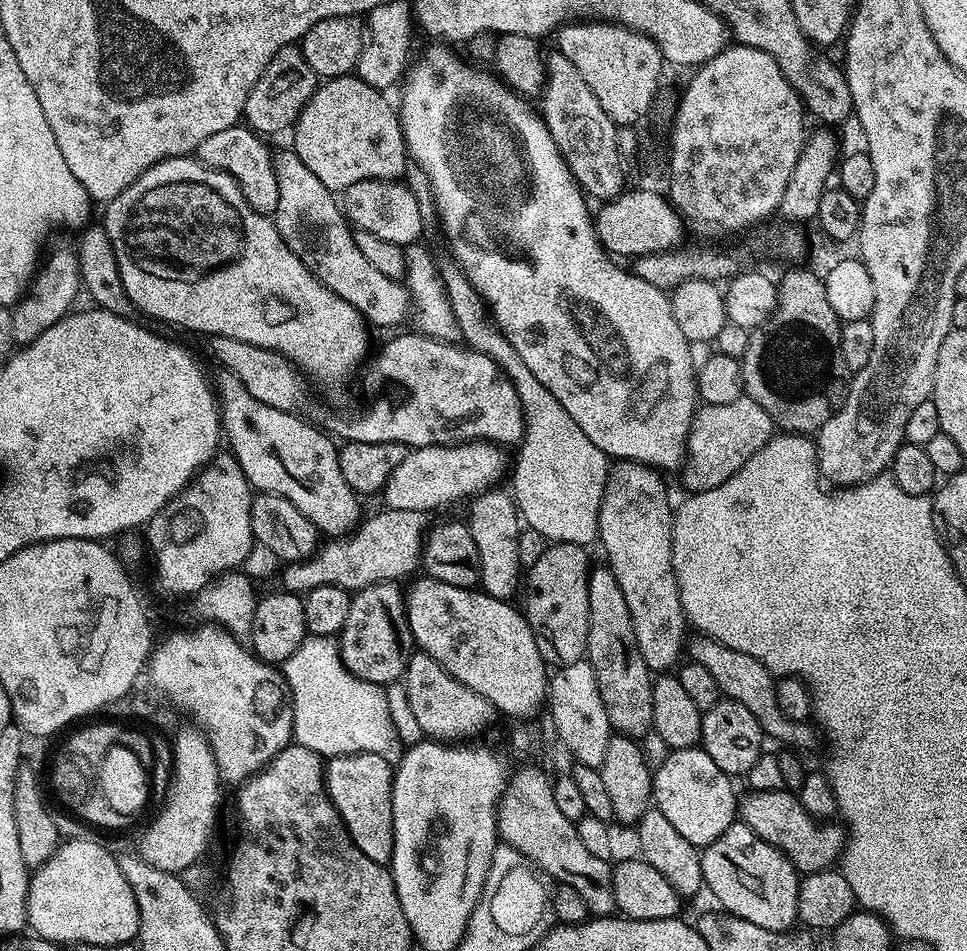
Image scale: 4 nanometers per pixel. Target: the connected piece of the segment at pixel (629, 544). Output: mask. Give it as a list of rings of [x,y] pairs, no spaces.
[[[622,460],[613,465],[604,481],[604,497],[598,514],[598,544],[604,547],[604,552],[608,555],[606,567],[614,574],[622,590],[622,598],[626,598],[626,610],[630,610],[634,634],[646,666],[653,673],[664,674],[671,669],[668,667],[672,663],[675,665],[681,659],[679,656],[684,648],[684,624],[686,628],[680,587],[676,585],[676,575],[672,572],[674,504],[668,501],[668,488],[657,469],[636,460]]]

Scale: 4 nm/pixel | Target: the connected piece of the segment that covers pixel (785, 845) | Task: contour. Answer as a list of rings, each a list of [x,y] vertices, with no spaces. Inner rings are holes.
[[[756,790],[749,791],[748,797],[739,801],[738,816],[763,841],[779,848],[790,859],[797,872],[804,876],[827,871],[840,858],[847,843],[848,836],[843,825],[838,824],[835,828],[832,840],[831,832],[824,828],[826,826],[820,827],[817,824],[802,806],[797,793],[792,790],[788,790],[785,796],[760,796]]]

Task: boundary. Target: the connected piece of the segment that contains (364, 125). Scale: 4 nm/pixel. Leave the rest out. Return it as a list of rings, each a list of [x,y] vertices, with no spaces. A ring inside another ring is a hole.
[[[349,74],[325,79],[304,101],[294,125],[294,151],[332,193],[343,193],[345,188],[353,188],[363,180],[395,180],[403,177],[404,167],[410,164],[399,111],[384,96],[387,95],[381,89]]]

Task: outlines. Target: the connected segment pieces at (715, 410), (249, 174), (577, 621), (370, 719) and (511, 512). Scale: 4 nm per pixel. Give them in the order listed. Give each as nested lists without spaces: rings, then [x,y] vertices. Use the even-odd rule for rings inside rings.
[[[743,394],[734,402],[697,407],[688,432],[686,461],[682,466],[685,489],[704,492],[707,488],[722,486],[722,482],[734,475],[773,435],[774,425],[766,410]]]
[[[233,126],[210,134],[195,150],[197,160],[210,166],[217,173],[229,172],[240,183],[244,200],[256,212],[275,213],[278,206],[278,178],[273,153],[263,144],[261,137],[247,126]],[[241,127],[241,128],[240,128]]]
[[[560,544],[548,549],[526,572],[522,611],[538,642],[538,650],[549,665],[559,666],[585,659],[588,650],[588,577],[590,563],[579,544]]]
[[[307,635],[299,644],[298,650],[284,660],[280,669],[292,702],[292,732],[295,743],[314,750],[324,758],[366,752],[378,754],[393,766],[403,761],[404,745],[397,738],[390,717],[385,687],[357,678],[349,672],[342,662],[339,645],[333,637]]]
[[[489,490],[483,493],[482,501],[484,500],[484,504],[472,502],[467,505],[469,508],[466,523],[474,538],[474,546],[478,546],[478,558],[480,559],[479,587],[489,596],[499,600],[511,601],[512,595],[516,591],[519,593],[522,588],[522,568],[520,572],[522,517],[511,495],[507,491],[496,491],[500,490]]]

